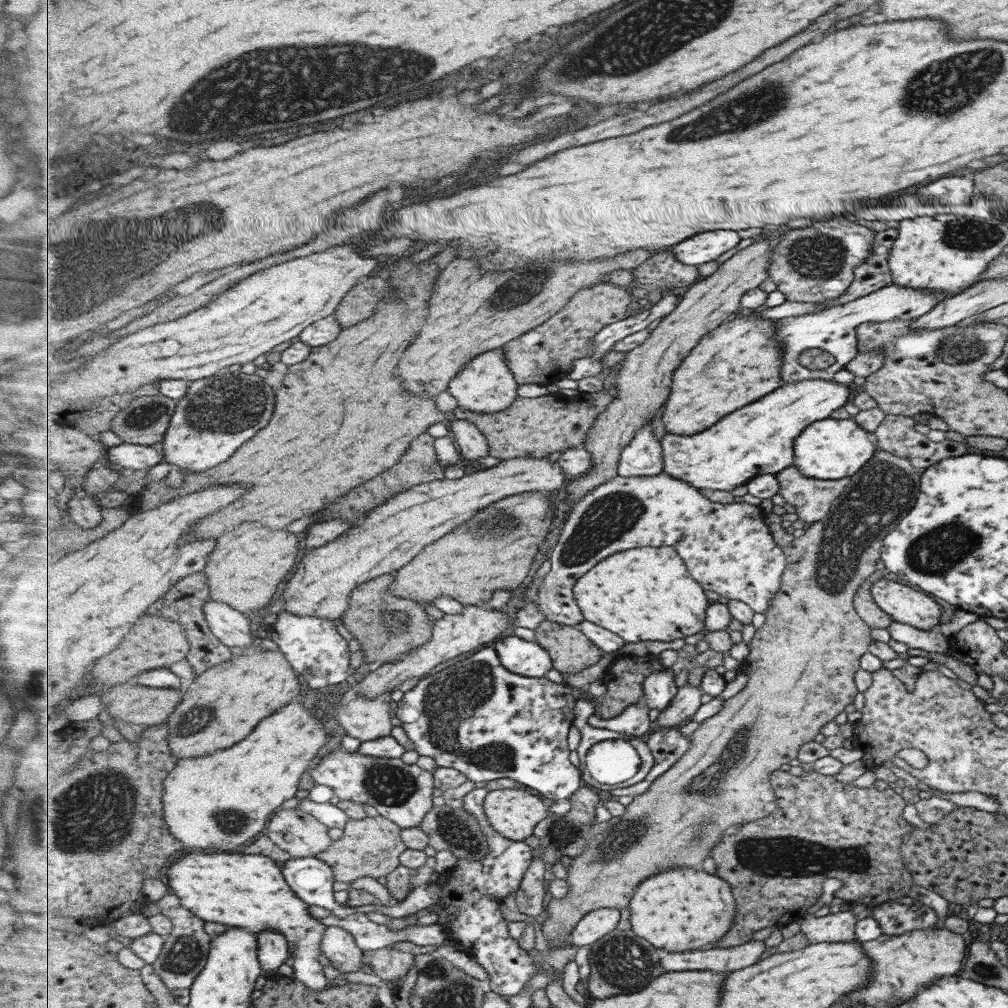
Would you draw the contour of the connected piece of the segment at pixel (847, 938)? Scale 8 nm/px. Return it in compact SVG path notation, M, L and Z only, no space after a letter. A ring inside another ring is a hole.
M851 908L825 916L815 917L809 913L803 916L802 930L808 945L821 942L845 943L852 942L855 916Z

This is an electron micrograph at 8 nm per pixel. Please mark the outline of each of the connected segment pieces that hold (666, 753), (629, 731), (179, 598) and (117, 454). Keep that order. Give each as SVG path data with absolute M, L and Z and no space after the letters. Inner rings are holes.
M663 727L651 733L647 743L655 755L656 765L649 772L649 776L639 784L613 789L610 794L615 798L627 795L639 796L647 792L659 776L663 776L669 768L673 768L691 748L691 735L683 734L679 727Z
M643 702L625 708L625 712L611 719L595 712L590 715L588 723L595 728L606 728L630 737L643 736L652 726L649 720L649 708Z
M190 574L188 577L182 578L161 597L161 600L153 604L152 608L147 609L146 614L152 614L153 617L166 617L171 621L181 622L185 626L185 634L189 634L189 654L186 661L189 663L192 671L198 677L206 670L214 666L229 662L235 655L226 644L223 644L217 635L211 630L207 622L203 606L205 602L210 600L211 588L209 588L209 580L207 576L201 574Z
M123 442L109 448L104 461L111 462L113 467L122 469L143 470L165 461L165 453L161 447L154 445L136 445Z

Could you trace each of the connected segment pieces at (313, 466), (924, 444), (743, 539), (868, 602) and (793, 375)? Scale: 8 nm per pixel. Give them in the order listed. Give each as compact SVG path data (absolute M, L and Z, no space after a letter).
M401 262L401 270L397 270L397 278L393 278L393 282L401 282L401 290L399 290L401 300L383 302L379 306L379 312L373 318L353 328L343 330L341 336L335 342L331 342L327 348L315 347L307 361L288 368L283 384L277 388L277 410L275 410L271 424L259 430L257 436L253 436L245 446L241 446L241 450L233 454L233 462L229 460L225 462L225 466L217 466L207 472L179 469L182 474L185 474L187 490L185 490L185 484L181 488L169 487L166 477L155 482L151 481L139 492L140 502L135 505L135 512L155 508L157 504L166 504L173 498L185 496L185 492L193 494L193 492L199 492L211 486L245 484L247 486L245 498L197 522L197 526L189 530L189 540L191 538L195 540L197 538L219 538L221 534L231 532L231 528L243 522L261 522L273 530L281 530L303 516L315 514L317 510L325 508L327 504L335 502L337 498L349 494L359 484L395 466L401 460L401 456L407 452L409 448L407 444L411 444L415 436L427 432L429 426L445 418L444 412L437 408L437 402L417 400L417 394L409 394L409 386L405 386L405 382L397 378L397 366L401 366L401 358L405 358L405 348L415 340L417 332L421 330L423 320L429 314L427 300L431 298L431 288L437 276L439 272L431 270L429 276L423 276L419 282L413 282L413 274L409 274L409 262Z
M886 414L873 432L876 436L877 448L893 454L893 457L905 458L915 469L927 469L945 458L959 457L970 452L970 448L964 442L960 443L949 439L939 442L929 440L925 434L920 434L913 429L915 424L916 422L911 417Z
M667 472L657 476L625 478L618 476L597 486L583 500L572 506L568 520L564 524L557 544L550 555L552 569L545 577L537 601L538 608L547 620L578 627L585 621L581 607L576 600L576 584L597 566L597 562L631 548L641 546L673 547L681 555L693 578L700 582L705 590L718 593L723 601L737 600L751 606L756 613L769 610L783 585L785 570L788 569L788 554L779 546L765 524L765 512L759 506L748 502L719 504L701 494L701 490L673 478Z
M887 569L874 570L873 574L867 576L867 580L865 580L863 584L860 585L860 588L856 590L854 599L856 613L860 615L862 620L868 623L870 629L886 629L892 621L888 614L885 614L885 612L875 605L871 593L869 592L871 584L873 584L877 578L882 578L883 574L886 573L888 573Z
M889 284L851 302L801 316L789 316L776 320L776 338L784 351L784 365L781 366L783 385L820 379L831 381L835 372L843 369L856 354L856 330L865 323L915 320L931 310L939 301L949 299L951 294L913 290L905 286Z

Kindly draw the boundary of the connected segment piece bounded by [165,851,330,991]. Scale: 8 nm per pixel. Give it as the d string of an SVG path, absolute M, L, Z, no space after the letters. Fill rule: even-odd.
M193 852L171 866L171 874L165 882L170 893L181 898L181 905L206 922L245 928L257 935L263 930L281 932L293 950L293 976L313 991L329 986L323 964L319 962L319 956L324 953L322 941L328 926L309 914L310 904L301 900L289 886L282 864L263 854L207 852L209 854Z

